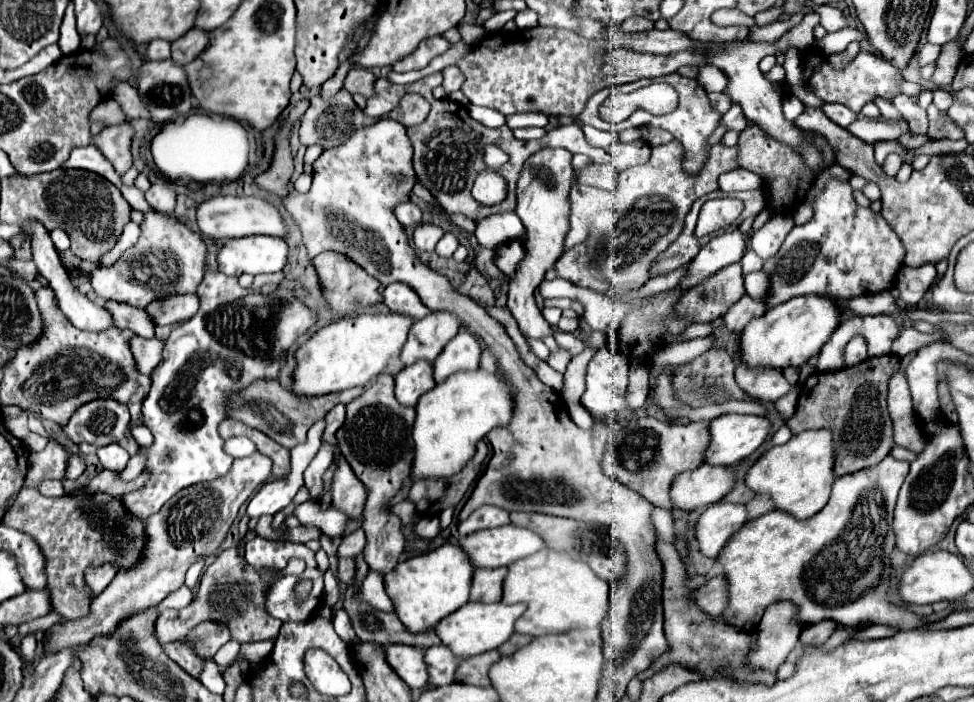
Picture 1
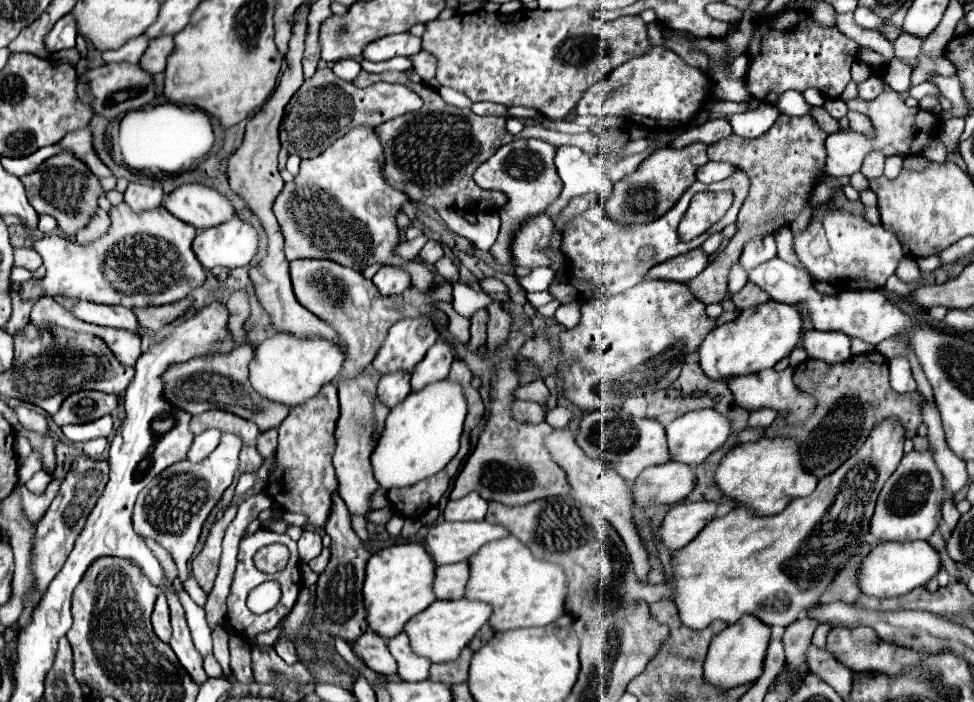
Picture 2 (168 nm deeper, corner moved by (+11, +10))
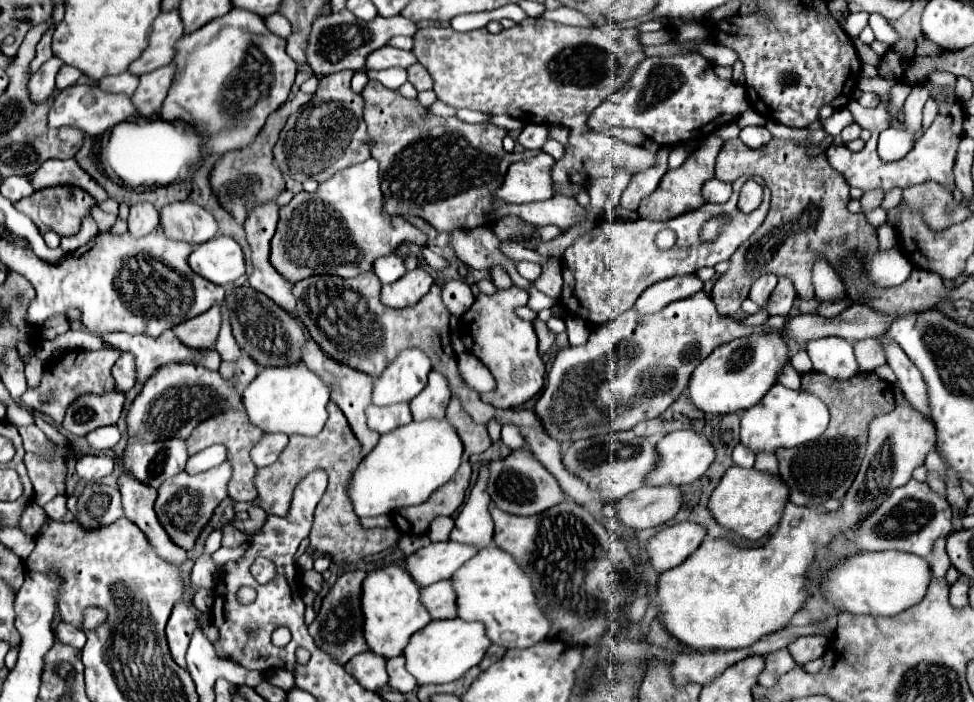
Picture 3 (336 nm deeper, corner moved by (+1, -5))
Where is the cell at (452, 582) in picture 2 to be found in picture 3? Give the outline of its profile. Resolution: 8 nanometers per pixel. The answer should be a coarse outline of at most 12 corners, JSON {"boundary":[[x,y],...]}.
{"boundary":[[451,581],[421,589],[421,605],[431,619],[453,619],[455,591]]}

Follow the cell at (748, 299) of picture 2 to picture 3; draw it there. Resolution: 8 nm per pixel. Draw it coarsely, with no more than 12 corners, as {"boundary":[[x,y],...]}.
{"boundary":[[789,277],[779,283],[765,309],[787,315],[797,291]]}

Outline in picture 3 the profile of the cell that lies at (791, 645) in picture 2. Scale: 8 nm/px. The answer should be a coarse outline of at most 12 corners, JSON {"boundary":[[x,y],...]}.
{"boundary":[[799,637],[789,643],[797,665],[823,657],[827,637]]}

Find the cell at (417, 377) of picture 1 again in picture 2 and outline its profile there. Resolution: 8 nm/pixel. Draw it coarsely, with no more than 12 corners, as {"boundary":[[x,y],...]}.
{"boundary":[[383,374],[379,398],[389,408],[411,392],[411,374]]}

